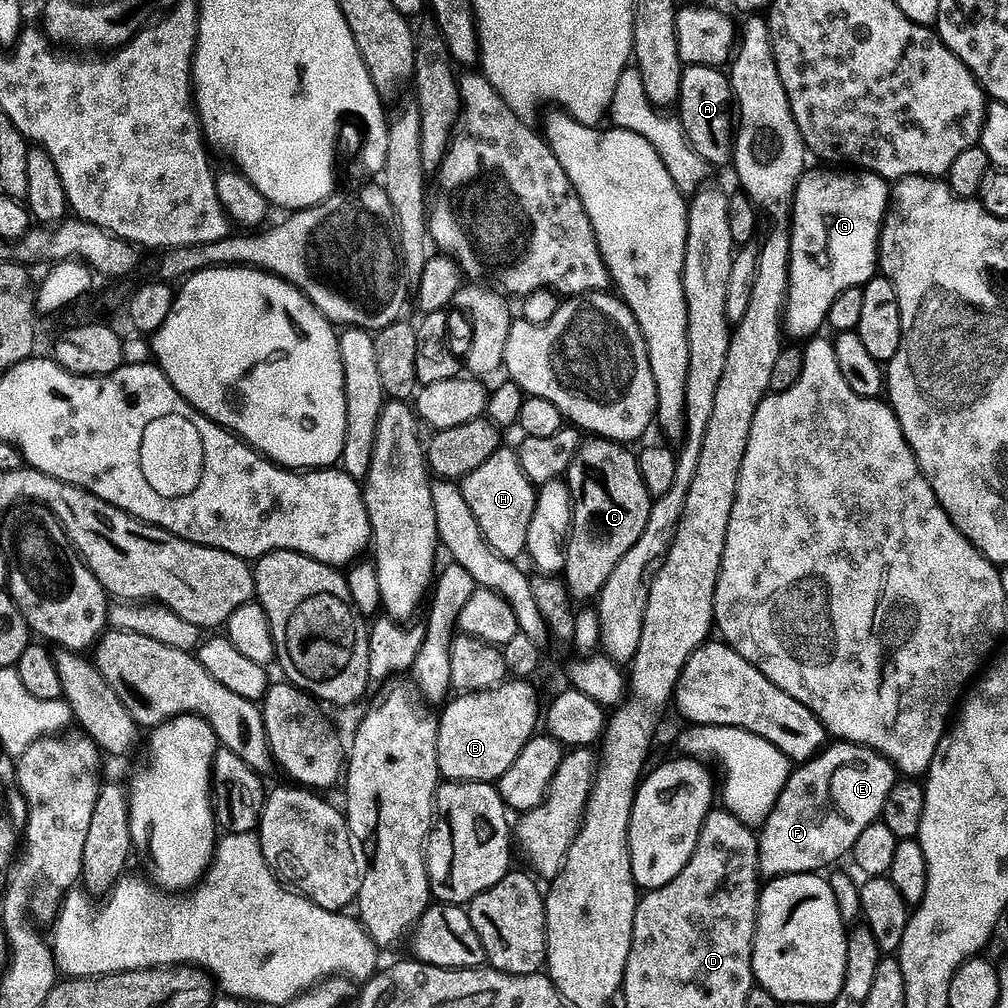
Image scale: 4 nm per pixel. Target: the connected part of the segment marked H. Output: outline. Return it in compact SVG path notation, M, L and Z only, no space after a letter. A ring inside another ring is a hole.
M499 450L482 466L478 466L469 476L464 477L462 487L466 502L470 502L470 510L474 510L474 518L478 518L478 528L482 530L484 539L488 542L488 547L510 561L519 561L521 559L519 556L522 556L528 542L528 527L536 509L538 495L534 485L525 478L524 471L520 468L519 459L513 453L511 456L506 450Z

